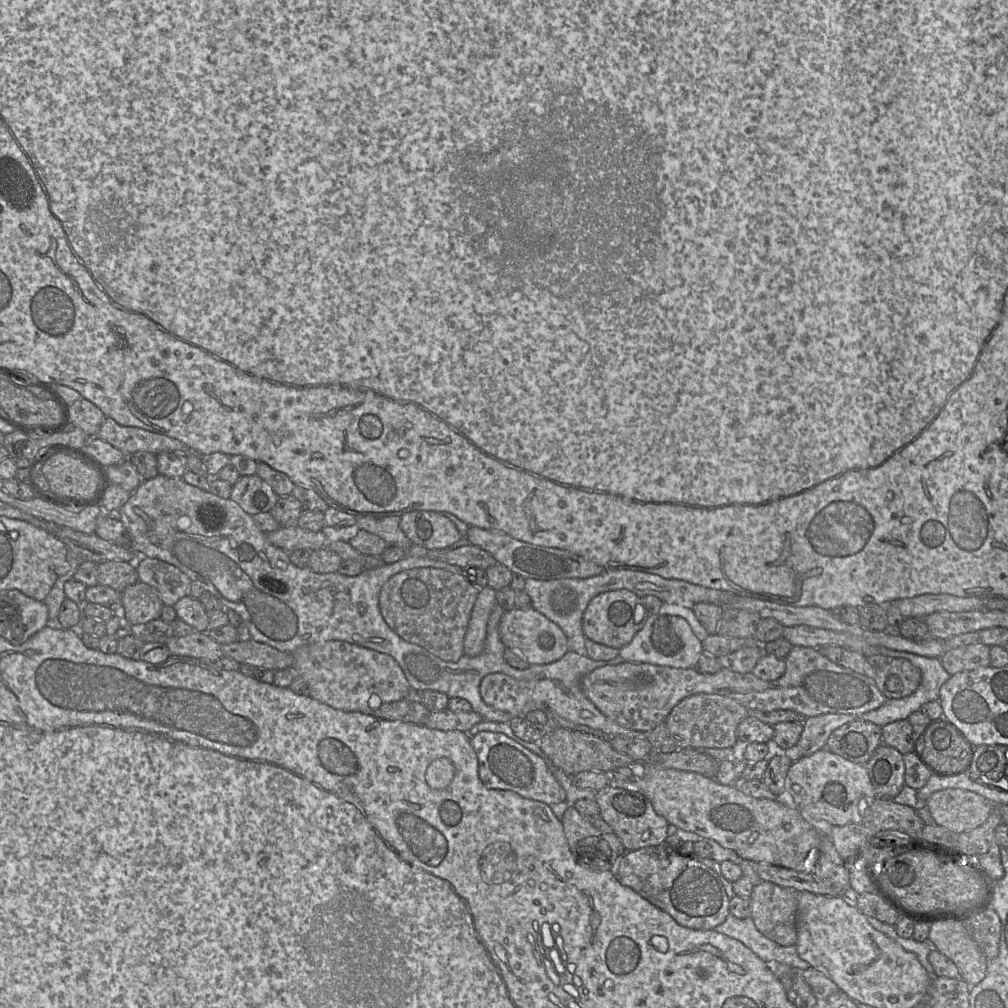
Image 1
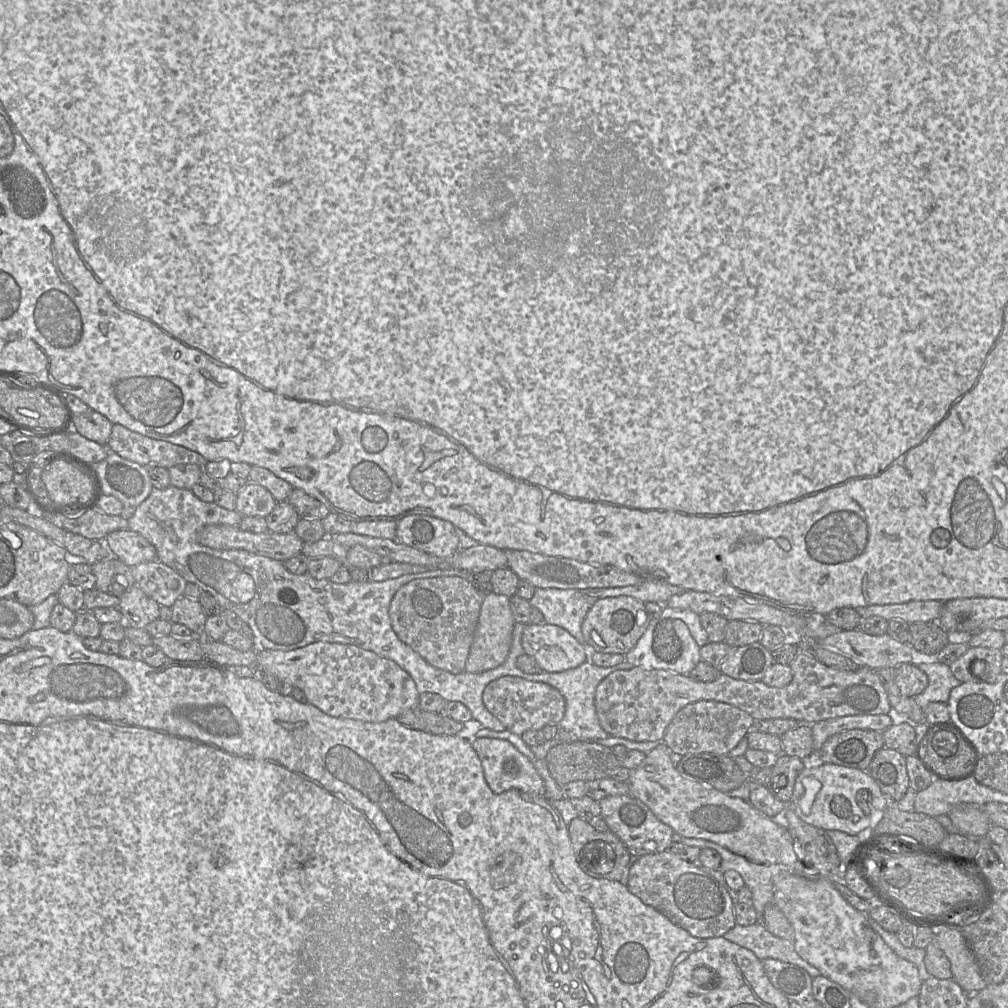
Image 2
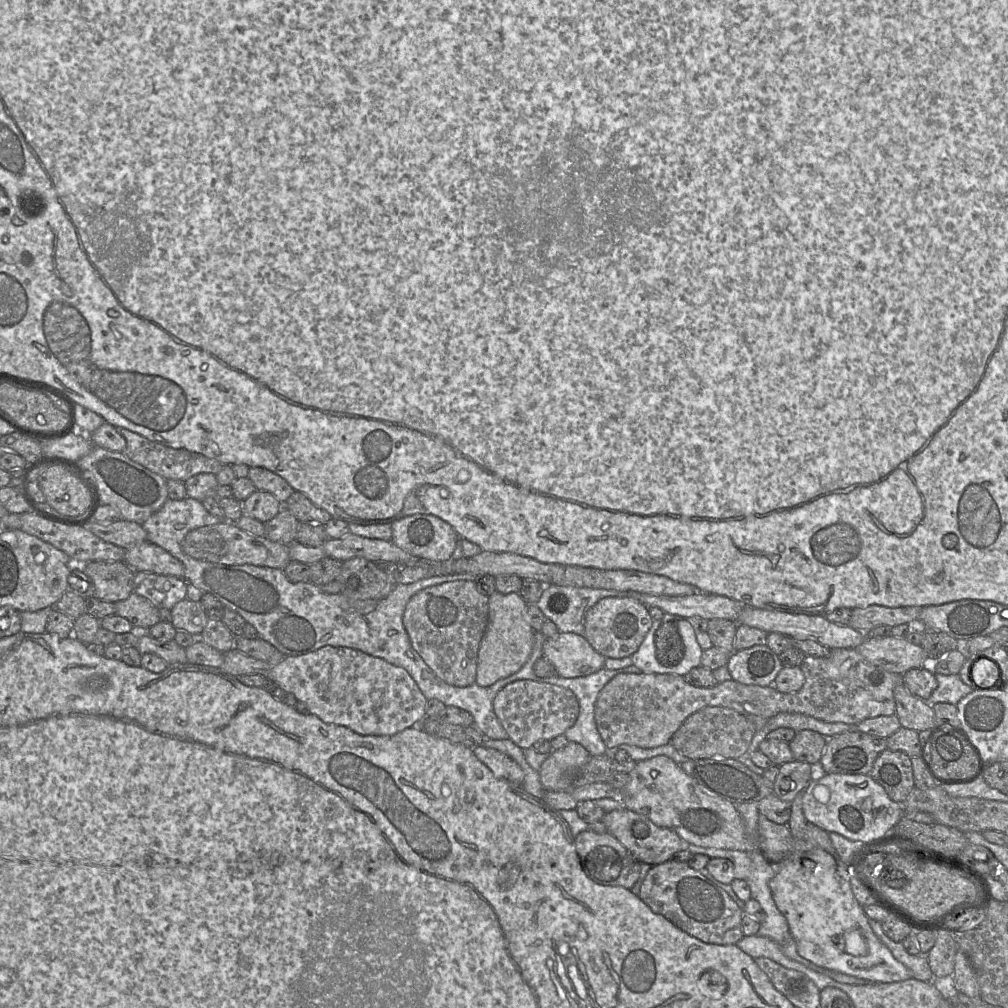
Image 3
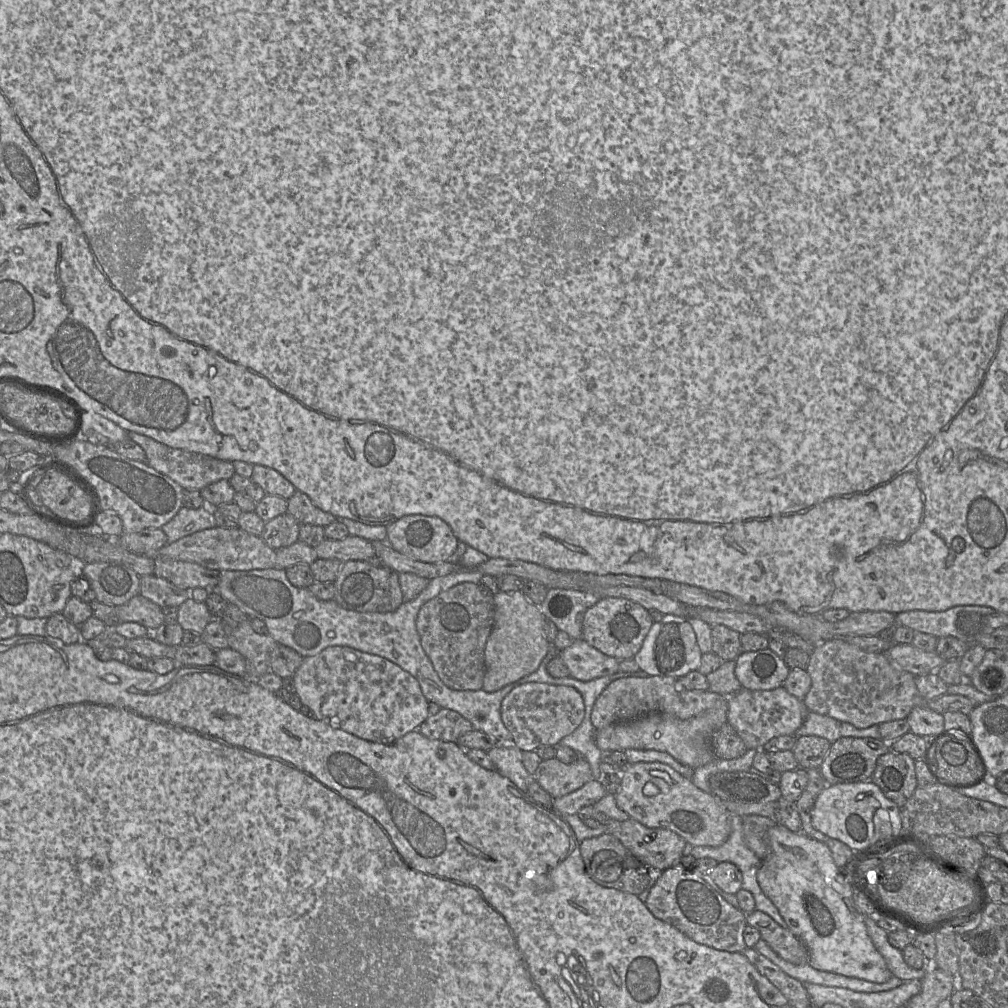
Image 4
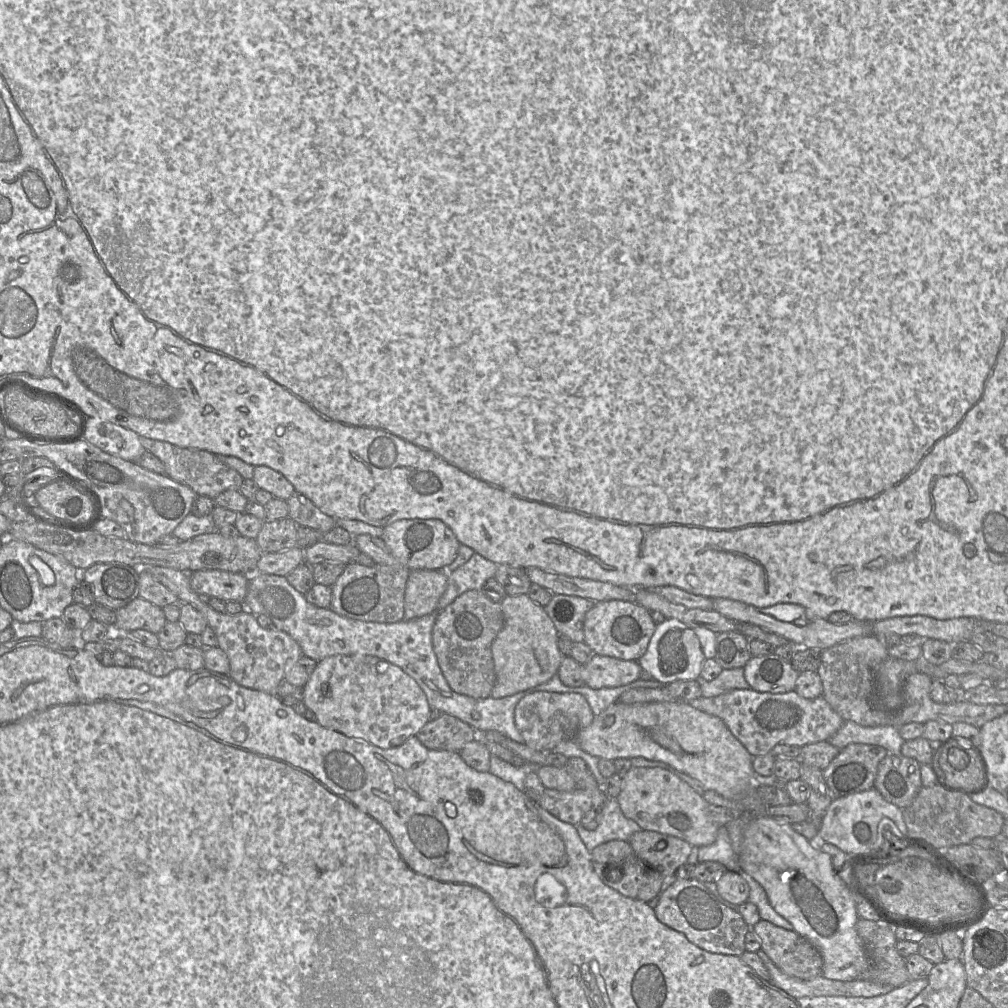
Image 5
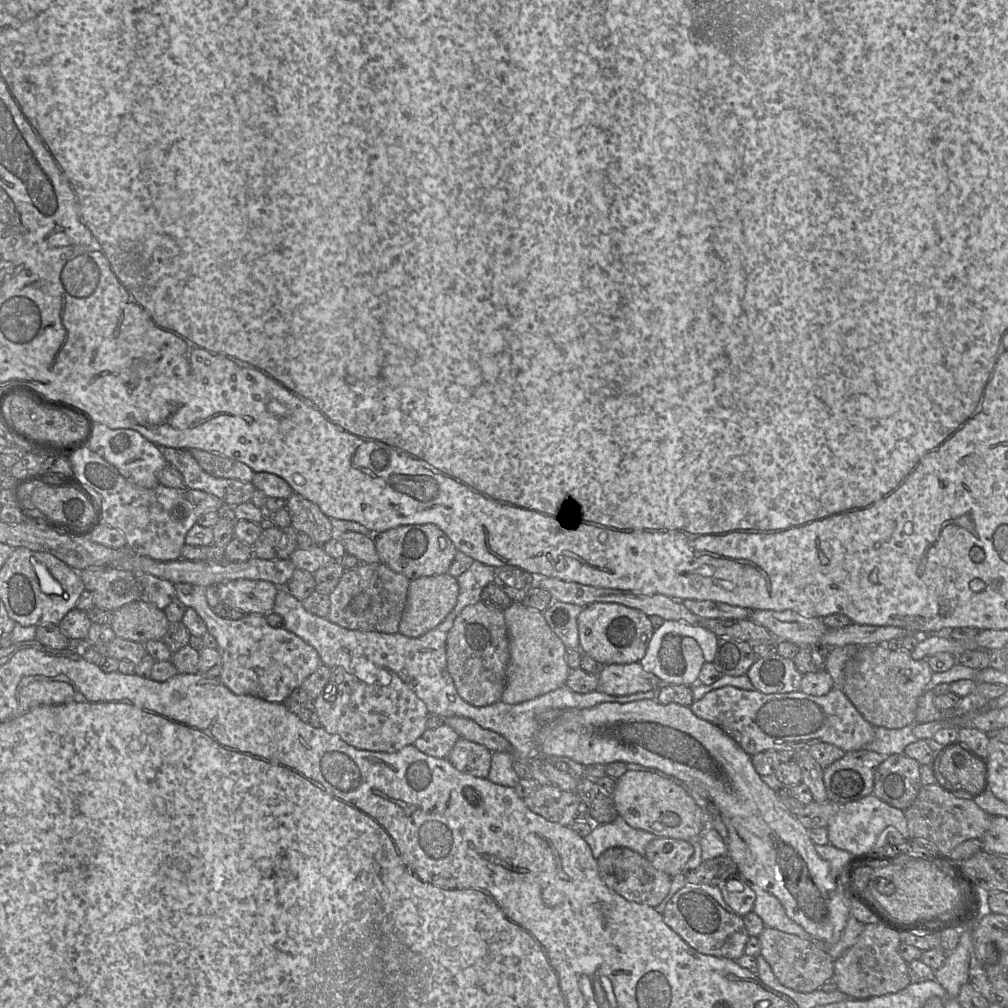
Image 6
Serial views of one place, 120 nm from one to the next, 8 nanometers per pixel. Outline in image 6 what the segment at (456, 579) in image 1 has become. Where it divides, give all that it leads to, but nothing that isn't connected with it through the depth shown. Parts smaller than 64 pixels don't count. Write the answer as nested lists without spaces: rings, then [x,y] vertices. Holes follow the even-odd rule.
[[[482,601],[467,605],[455,618],[446,640],[447,669],[460,697],[467,703],[482,707],[501,700],[506,686],[506,672],[509,663],[509,635],[504,613],[490,608]]]

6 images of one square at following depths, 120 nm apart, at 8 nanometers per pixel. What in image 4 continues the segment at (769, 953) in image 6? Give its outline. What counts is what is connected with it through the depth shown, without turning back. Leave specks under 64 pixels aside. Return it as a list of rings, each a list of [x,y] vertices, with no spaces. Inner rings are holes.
[[[755,909],[746,914],[748,925],[756,928],[761,938],[784,960],[805,965],[809,962],[806,946],[788,929],[777,924],[768,914]]]

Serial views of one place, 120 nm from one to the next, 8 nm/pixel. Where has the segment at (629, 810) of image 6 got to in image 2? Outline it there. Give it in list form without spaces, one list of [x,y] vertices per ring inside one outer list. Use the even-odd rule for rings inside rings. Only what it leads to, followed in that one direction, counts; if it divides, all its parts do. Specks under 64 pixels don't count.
[[[661,742],[647,753],[641,764],[631,771],[629,784],[629,795],[647,805],[661,822],[670,826],[681,837],[698,838],[714,842],[756,864],[785,866],[787,869],[792,869],[787,872],[793,875],[819,875],[817,870],[807,868],[799,861],[795,851],[794,839],[783,822],[766,816],[753,807],[749,801],[733,797],[711,786],[686,779],[680,774],[671,760],[670,749],[664,742]]]

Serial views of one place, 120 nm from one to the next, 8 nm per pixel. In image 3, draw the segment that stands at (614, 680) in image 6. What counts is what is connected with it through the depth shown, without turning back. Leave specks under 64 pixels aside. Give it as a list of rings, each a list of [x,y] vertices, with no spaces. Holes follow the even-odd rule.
[[[560,632],[543,644],[543,656],[556,669],[558,676],[588,676],[604,668],[605,657],[594,650],[583,635]]]

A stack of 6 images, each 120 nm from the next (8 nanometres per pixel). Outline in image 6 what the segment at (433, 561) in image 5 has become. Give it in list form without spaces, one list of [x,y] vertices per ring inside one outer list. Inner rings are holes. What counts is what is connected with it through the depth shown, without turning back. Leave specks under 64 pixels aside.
[[[431,523],[400,525],[373,537],[380,562],[409,580],[447,573],[457,552],[446,533]]]

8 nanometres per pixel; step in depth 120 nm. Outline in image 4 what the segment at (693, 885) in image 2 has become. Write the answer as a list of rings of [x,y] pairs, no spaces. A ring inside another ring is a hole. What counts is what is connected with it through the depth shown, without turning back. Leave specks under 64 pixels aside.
[[[682,867],[661,872],[650,888],[645,905],[652,915],[673,926],[696,943],[728,952],[743,952],[746,913],[727,902],[708,875],[696,875]]]

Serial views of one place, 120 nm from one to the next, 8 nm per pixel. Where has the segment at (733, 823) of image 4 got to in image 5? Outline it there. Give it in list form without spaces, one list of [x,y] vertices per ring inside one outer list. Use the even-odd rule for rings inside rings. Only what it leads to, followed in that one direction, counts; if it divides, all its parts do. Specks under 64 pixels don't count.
[[[726,825],[719,827],[716,840],[712,844],[699,847],[698,862],[706,861],[719,862],[727,870],[740,874],[750,888],[748,900],[754,904],[758,903],[757,881],[740,866],[738,855],[732,848]]]

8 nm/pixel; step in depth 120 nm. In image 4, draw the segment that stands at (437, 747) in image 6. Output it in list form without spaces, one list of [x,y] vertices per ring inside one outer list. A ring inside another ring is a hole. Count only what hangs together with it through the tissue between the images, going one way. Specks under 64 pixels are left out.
[[[441,708],[437,714],[429,715],[417,730],[429,739],[457,743],[462,735],[474,729],[471,722],[458,712]]]

